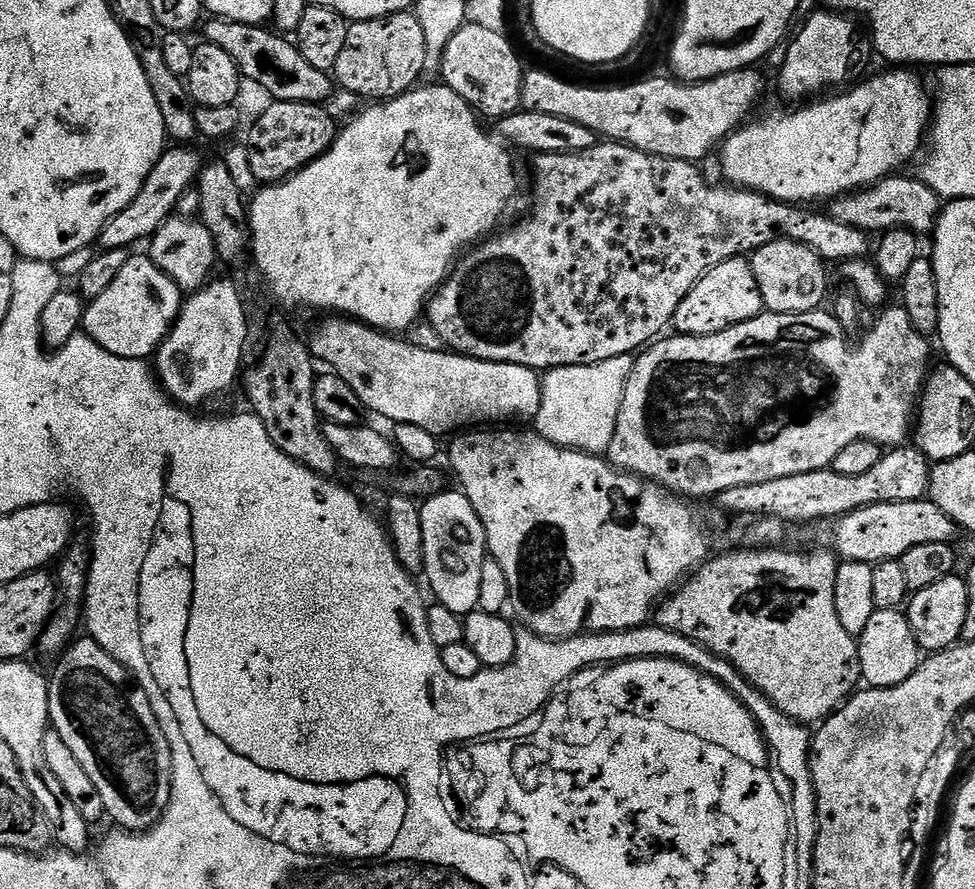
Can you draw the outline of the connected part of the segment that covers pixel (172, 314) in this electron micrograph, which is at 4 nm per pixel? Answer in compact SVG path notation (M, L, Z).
M132 254L129 255L126 266L122 266L121 272L114 277L114 282L110 282L110 286L106 286L106 290L102 290L98 298L87 301L82 332L98 346L102 346L102 350L110 350L110 354L118 354L118 358L148 360L155 357L160 345L168 337L168 331L180 317L181 307L180 287L166 274L162 274L162 270L158 270L158 266L154 266L154 262L147 255Z

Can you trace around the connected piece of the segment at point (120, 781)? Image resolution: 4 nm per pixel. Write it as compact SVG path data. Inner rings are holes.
M91 638L83 639L80 641L77 639L59 657L59 660L61 659L60 665L53 672L50 672L48 682L48 718L50 728L51 731L57 732L60 735L62 742L66 742L66 746L70 746L70 751L74 753L74 758L78 758L82 770L86 770L86 774L94 782L94 786L98 786L98 795L102 798L102 806L104 807L107 819L109 821L112 819L116 823L113 825L119 826L121 829L131 833L147 832L148 829L153 828L164 817L164 811L167 810L168 803L170 802L170 794L172 793L172 751L168 745L166 734L162 730L162 726L150 706L150 698L146 698L144 691L133 683L128 669L124 668L113 656L106 654L106 650L102 650L102 646L98 646L96 640Z

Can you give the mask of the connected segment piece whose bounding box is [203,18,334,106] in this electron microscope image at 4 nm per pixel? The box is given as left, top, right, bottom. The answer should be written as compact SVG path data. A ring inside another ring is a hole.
M219 18L209 21L203 25L205 41L230 54L241 75L262 83L263 87L273 94L275 101L306 102L324 106L331 99L334 91L333 77L318 70L318 66L310 66L310 62L302 58L299 47L287 35L268 26L234 23L232 20Z

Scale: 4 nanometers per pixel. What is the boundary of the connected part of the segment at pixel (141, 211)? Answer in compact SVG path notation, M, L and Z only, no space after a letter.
M172 146L161 154L154 170L150 170L146 182L142 182L142 190L138 190L134 202L130 202L126 210L110 218L110 222L106 222L106 226L101 230L98 244L103 251L109 252L115 248L131 249L132 244L139 240L151 241L153 234L175 213L176 203L184 192L195 185L196 177L200 175L202 159L200 160L194 149L192 146Z

